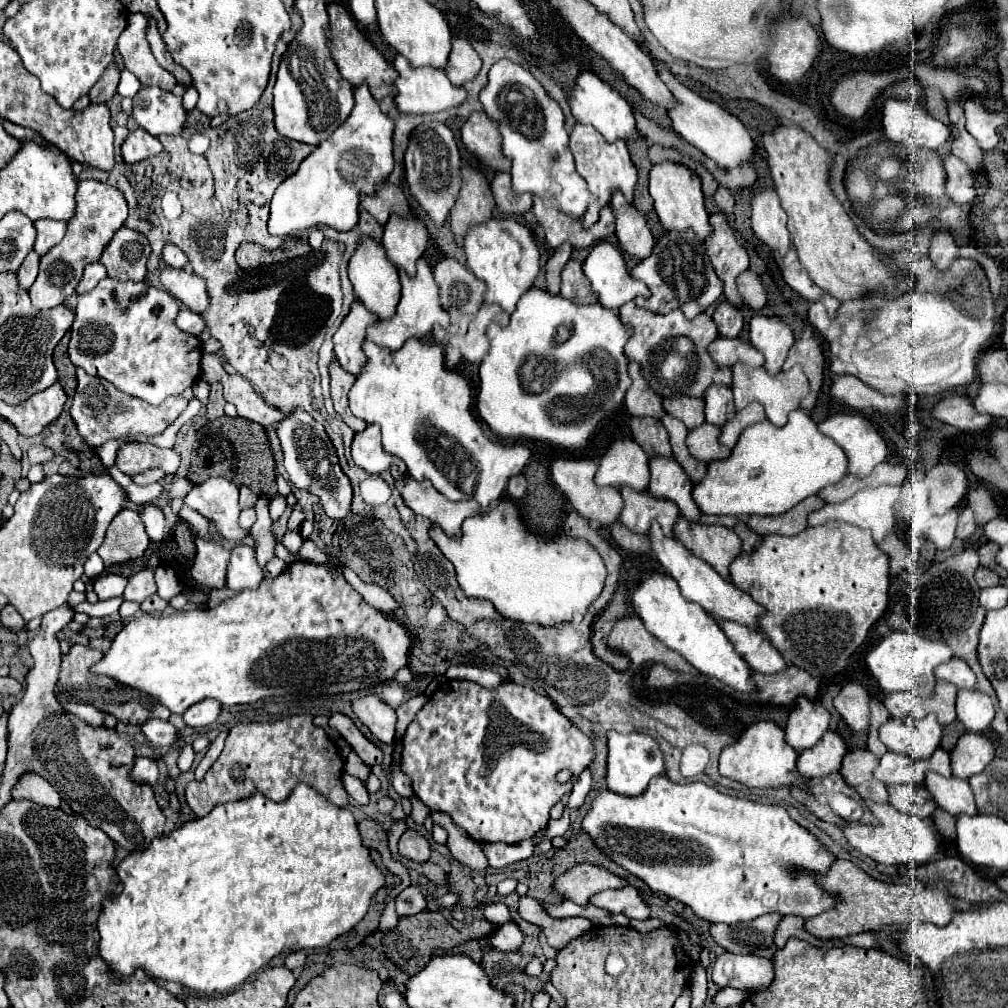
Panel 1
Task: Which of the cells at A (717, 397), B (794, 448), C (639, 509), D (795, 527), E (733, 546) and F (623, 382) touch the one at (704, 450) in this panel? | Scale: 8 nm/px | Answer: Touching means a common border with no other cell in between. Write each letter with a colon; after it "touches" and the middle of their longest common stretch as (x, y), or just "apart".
A: touches (712, 423)
B: touches (720, 459)
C: apart
D: apart
E: apart
F: apart

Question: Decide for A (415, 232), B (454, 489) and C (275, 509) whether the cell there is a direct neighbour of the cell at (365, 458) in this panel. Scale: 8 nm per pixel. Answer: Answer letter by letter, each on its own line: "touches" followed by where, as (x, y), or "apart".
A: apart
B: touches (384, 448)
C: apart

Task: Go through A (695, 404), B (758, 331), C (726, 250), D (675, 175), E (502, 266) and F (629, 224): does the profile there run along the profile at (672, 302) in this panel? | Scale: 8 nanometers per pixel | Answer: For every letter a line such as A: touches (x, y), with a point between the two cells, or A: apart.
A: apart
B: apart
C: touches (713, 267)
D: touches (685, 230)
E: apart
F: touches (650, 253)

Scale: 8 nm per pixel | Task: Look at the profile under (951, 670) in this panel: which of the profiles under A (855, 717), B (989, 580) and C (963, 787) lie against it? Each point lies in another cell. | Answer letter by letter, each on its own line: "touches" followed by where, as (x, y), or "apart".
A: apart
B: apart
C: apart

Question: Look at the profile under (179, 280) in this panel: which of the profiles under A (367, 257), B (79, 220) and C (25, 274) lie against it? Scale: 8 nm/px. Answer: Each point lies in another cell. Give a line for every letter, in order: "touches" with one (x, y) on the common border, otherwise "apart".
A: apart
B: apart
C: apart

